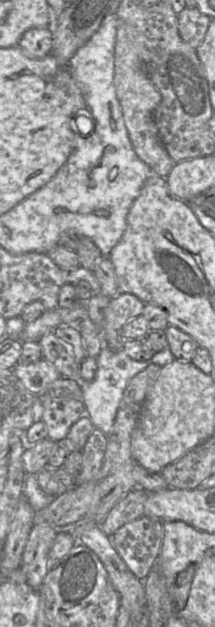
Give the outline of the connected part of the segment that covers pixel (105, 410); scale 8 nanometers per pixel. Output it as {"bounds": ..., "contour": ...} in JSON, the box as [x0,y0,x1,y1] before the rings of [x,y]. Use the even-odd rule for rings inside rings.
{"bounds":[68,345,175,437],"contour":[[[106,345],[102,346],[101,351],[96,357],[96,359],[97,359],[97,370],[96,370],[96,374],[94,378],[91,381],[87,381],[81,377],[68,377],[68,378],[76,379],[76,381],[78,382],[83,392],[82,401],[85,406],[85,413],[92,421],[94,427],[100,429],[105,435],[107,435],[107,437],[112,432],[115,417],[118,411],[118,407],[123,398],[124,391],[129,381],[135,375],[143,371],[145,368],[147,368],[151,364],[159,365],[162,367],[175,360],[174,355],[172,354],[169,347],[165,348],[164,350],[160,352],[155,353],[154,356],[147,361],[137,361],[137,360],[131,359],[128,355],[125,354],[123,350],[114,352],[111,349],[109,349]]]}

